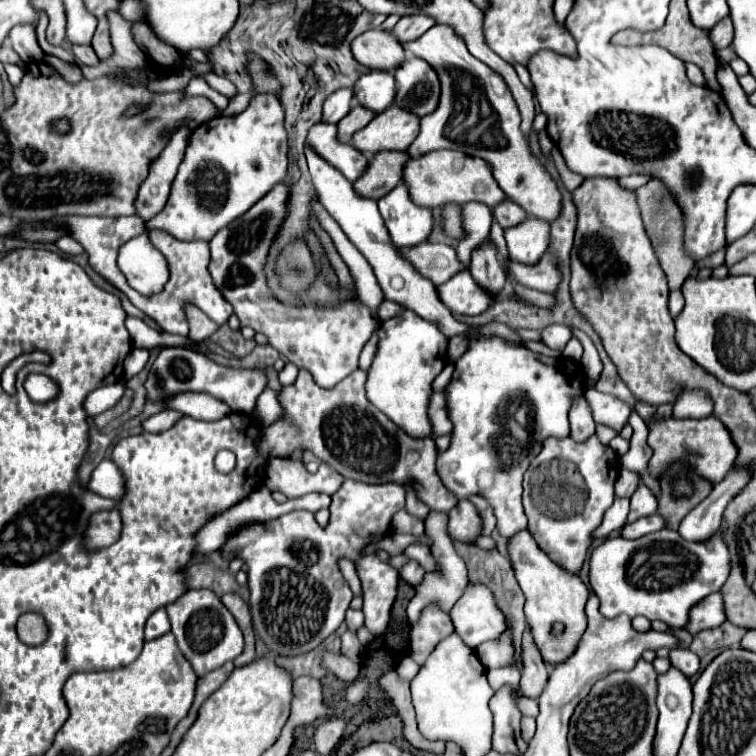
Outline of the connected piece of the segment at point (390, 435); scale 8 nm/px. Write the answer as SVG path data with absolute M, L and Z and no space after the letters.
M300 370L296 382L278 392L278 402L284 414L272 426L262 428L260 438L256 440L258 452L264 458L274 458L286 456L296 448L310 450L344 478L364 484L404 484L408 490L416 490L418 500L422 500L430 510L452 510L458 500L442 486L436 474L434 440L408 436L390 418L376 410L366 400L364 382L366 372L356 370L338 386L326 390L318 388L306 370Z

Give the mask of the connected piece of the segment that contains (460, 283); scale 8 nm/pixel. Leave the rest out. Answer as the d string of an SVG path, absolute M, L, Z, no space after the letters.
M468 270L458 272L450 282L436 286L438 298L446 308L450 308L454 314L480 314L484 312L490 302L494 300L486 290L482 290Z

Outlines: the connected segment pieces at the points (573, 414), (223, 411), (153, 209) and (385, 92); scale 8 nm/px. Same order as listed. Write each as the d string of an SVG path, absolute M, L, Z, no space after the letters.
M578 398L578 402L574 402L570 410L570 428L572 428L570 438L574 438L574 442L586 442L586 438L594 436L596 424L584 398Z
M182 392L178 394L178 398L176 396L170 398L168 406L172 410L178 410L186 416L200 418L200 420L218 420L230 412L230 408L224 402L218 402L216 398L198 392Z
M182 128L170 138L160 158L156 158L156 162L150 166L148 178L142 182L142 188L136 194L136 216L140 216L144 222L152 220L164 208L170 194L170 184L184 156L188 134L190 128Z
M372 70L370 74L360 76L360 80L356 82L354 100L356 104L366 106L374 114L380 114L394 100L394 92L396 92L396 84L392 72Z

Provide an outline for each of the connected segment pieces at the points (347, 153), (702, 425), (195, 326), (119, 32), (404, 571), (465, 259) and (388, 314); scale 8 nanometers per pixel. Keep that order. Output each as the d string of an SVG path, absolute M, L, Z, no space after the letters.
M322 122L314 124L308 130L306 140L308 140L308 146L314 152L318 152L318 156L326 158L326 162L332 162L332 166L340 170L350 182L354 182L368 164L368 158L362 152L358 152L350 144L340 144L336 140L334 124L322 124Z
M714 416L700 418L700 420L668 418L662 422L650 422L648 428L650 428L648 444L654 452L650 462L648 462L648 474L654 478L660 478L678 460L688 462L688 466L698 476L702 476L704 480L708 480L712 484L718 484L734 468L734 460L738 456L738 450L736 450L734 442L730 440L730 434L724 428L724 424L720 420L716 420Z
M186 306L186 320L190 326L188 336L196 342L202 342L218 328L218 324L214 324L202 310L196 310L196 306Z
M110 10L108 12L108 22L110 22L110 34L112 34L112 56L102 60L96 68L82 66L82 72L88 80L100 78L106 74L114 72L126 72L126 70L142 70L146 66L146 54L134 44L130 26L132 22L124 20L118 12Z
M408 560L398 572L400 572L400 578L406 580L408 584L412 584L412 586L420 584L420 582L422 582L422 576L424 576L424 570L422 570L422 568L418 566L418 562L414 562L414 560Z
M469 202L464 206L462 216L466 238L458 244L456 252L458 252L462 264L470 264L472 248L488 238L492 210L488 206L482 206L480 202Z
M384 300L380 304L380 308L378 308L378 316L380 316L380 320L386 320L386 318L392 318L394 314L400 314L400 310L404 310L400 304L394 304L390 300Z

